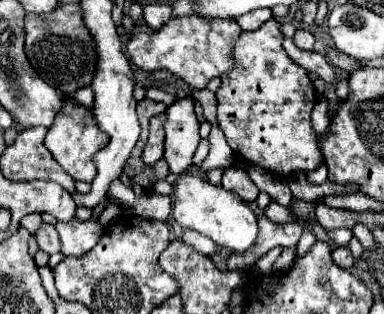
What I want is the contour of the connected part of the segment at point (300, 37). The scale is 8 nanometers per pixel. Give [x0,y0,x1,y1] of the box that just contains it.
[293,29,315,51]

